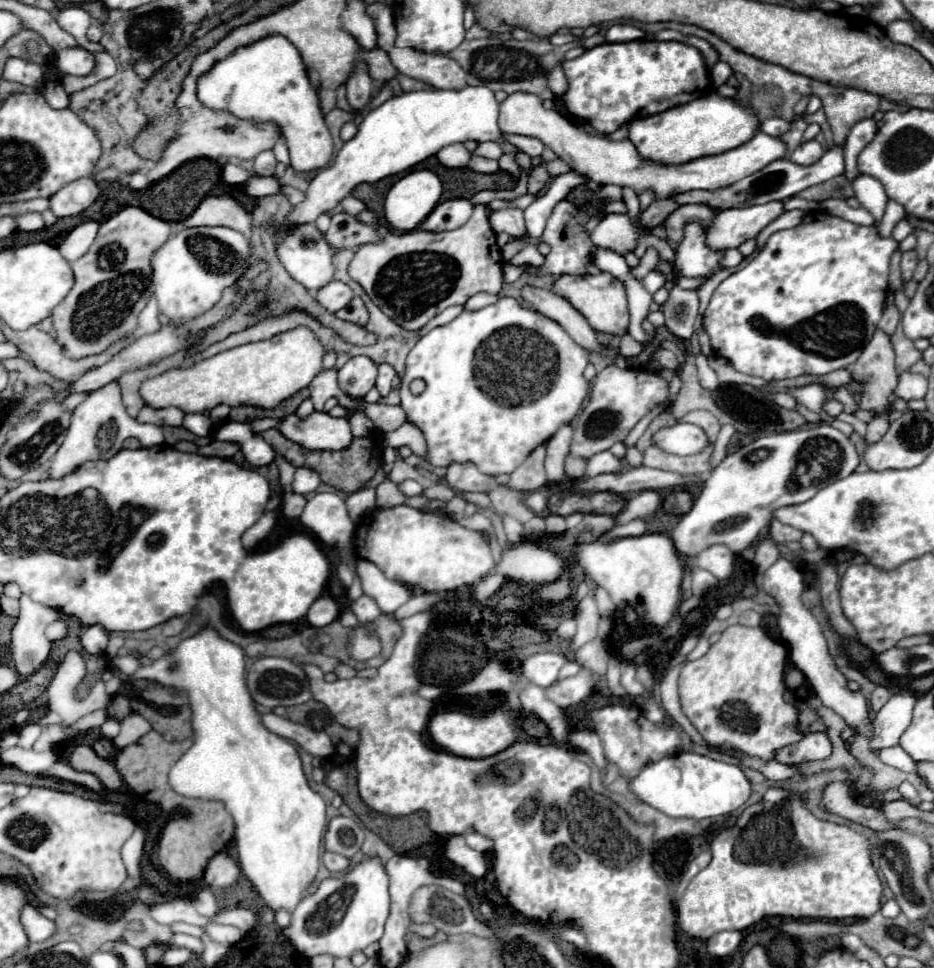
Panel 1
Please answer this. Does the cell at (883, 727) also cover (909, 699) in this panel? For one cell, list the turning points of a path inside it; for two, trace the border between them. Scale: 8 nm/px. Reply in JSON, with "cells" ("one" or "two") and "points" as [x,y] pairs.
{"cells":"one","points":[[896,714]]}

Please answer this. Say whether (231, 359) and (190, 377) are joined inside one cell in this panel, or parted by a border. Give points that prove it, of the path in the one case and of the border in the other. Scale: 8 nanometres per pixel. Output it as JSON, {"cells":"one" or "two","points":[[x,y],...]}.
{"cells":"one","points":[[210,373]]}

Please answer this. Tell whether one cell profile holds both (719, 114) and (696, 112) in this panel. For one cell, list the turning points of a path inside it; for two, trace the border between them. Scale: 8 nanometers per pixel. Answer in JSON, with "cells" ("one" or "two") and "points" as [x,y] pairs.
{"cells":"one","points":[[708,112]]}

